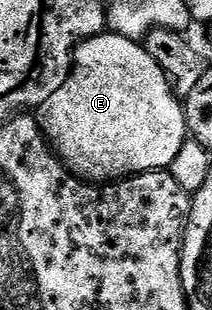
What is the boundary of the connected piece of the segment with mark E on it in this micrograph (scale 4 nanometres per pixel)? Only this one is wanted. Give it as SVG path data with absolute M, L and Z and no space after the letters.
M109 30L100 36L90 36L74 49L70 75L60 86L60 90L56 90L56 94L52 94L52 98L48 98L48 102L44 102L41 108L37 109L36 119L38 127L42 129L43 136L46 137L50 147L54 149L58 159L83 182L117 182L125 180L128 176L138 176L142 172L169 169L170 163L176 158L176 154L180 154L180 146L186 143L188 139L186 110L183 101L175 96L173 88L170 87L170 79L166 77L164 70L160 70L160 66L156 66L152 54L148 54L146 47L139 41L118 36Z

